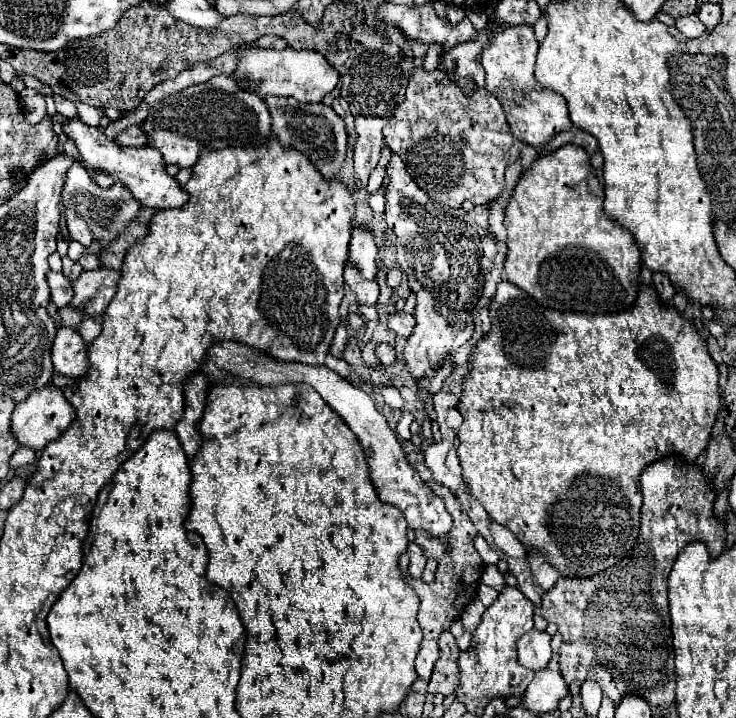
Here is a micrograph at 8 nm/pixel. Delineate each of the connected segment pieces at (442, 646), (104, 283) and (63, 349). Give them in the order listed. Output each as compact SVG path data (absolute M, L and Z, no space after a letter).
M443 632L439 636L439 652L441 652L441 656L435 662L427 690L431 694L449 696L457 690L457 680L459 680L459 668L457 668L459 648L457 648L455 636L451 632Z
M109 268L81 272L81 276L75 282L71 282L73 298L69 306L73 310L83 312L85 316L93 316L93 318L101 316L109 306L113 292L117 292L117 280L119 280L119 272Z
M59 328L51 344L51 360L55 372L77 378L85 374L89 360L85 360L85 342L73 328Z

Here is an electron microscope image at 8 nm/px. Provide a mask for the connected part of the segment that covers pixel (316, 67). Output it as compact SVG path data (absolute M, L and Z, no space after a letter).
M245 48L239 54L239 64L233 72L237 86L241 90L253 92L261 98L265 96L291 96L299 102L313 104L321 102L339 82L339 72L315 50L265 50L265 48Z

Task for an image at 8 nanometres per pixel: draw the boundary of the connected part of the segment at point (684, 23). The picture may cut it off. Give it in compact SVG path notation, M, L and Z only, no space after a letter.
M693 14L693 16L685 16L685 18L677 18L677 30L681 32L681 34L685 34L687 38L699 38L707 28L705 28L705 24L697 18L697 14Z

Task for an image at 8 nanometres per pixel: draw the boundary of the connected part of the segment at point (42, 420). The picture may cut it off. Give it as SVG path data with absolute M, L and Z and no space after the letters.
M45 386L33 392L33 396L29 396L25 402L17 404L11 416L11 428L13 436L17 436L15 438L17 444L27 446L31 450L43 450L49 442L57 440L57 436L61 436L71 422L73 422L73 408L69 408L69 402L65 400L63 392L53 386Z

